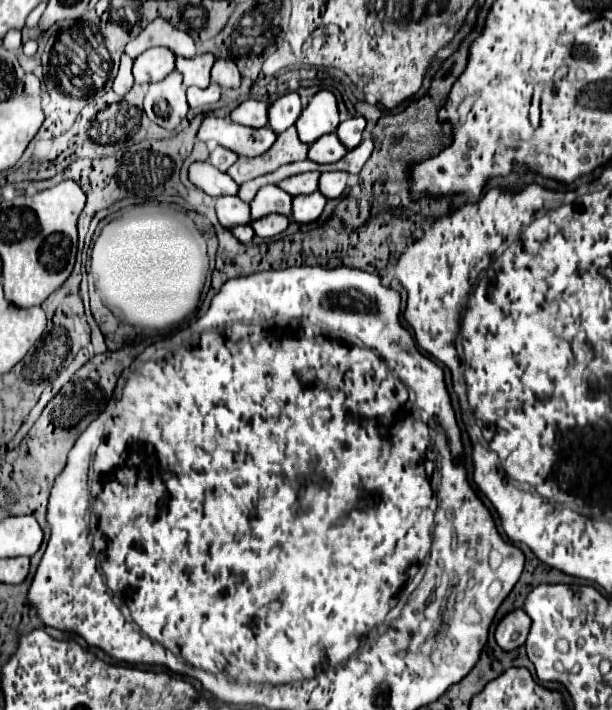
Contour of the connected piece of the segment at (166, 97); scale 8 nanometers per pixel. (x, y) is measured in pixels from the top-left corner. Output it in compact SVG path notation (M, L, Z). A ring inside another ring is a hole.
M173 71L163 81L151 83L145 95L147 117L165 129L175 129L189 111L185 87L181 81L183 75L179 75L179 71Z

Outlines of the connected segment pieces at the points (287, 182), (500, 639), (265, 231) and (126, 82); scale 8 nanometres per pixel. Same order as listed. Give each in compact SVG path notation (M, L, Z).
M319 171L313 173L301 173L295 177L287 177L281 183L277 183L277 187L281 187L283 191L287 191L289 195L305 195L305 193L315 193L319 189Z
M515 609L499 621L495 639L503 651L513 651L525 643L527 633L529 633L529 617L523 609Z
M265 215L263 219L255 219L251 223L253 231L257 237L263 237L263 239L271 239L279 233L283 233L289 225L289 217L287 215Z
M121 55L121 65L119 65L119 73L113 81L113 91L117 95L125 95L129 93L129 89L133 87L133 75L131 75L131 67L133 67L133 59L129 55Z

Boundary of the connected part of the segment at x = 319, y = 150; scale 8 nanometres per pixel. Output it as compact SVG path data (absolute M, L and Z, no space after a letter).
M327 133L323 137L319 137L311 147L307 157L315 163L335 163L339 161L343 155L347 153L347 149L343 147L343 143L337 139L335 133Z

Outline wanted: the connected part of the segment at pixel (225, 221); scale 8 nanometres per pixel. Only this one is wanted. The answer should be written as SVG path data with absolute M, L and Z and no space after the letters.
M223 195L215 199L215 211L217 211L217 219L223 227L231 229L233 225L239 223L251 223L249 219L249 205L243 203L239 197L235 195Z

